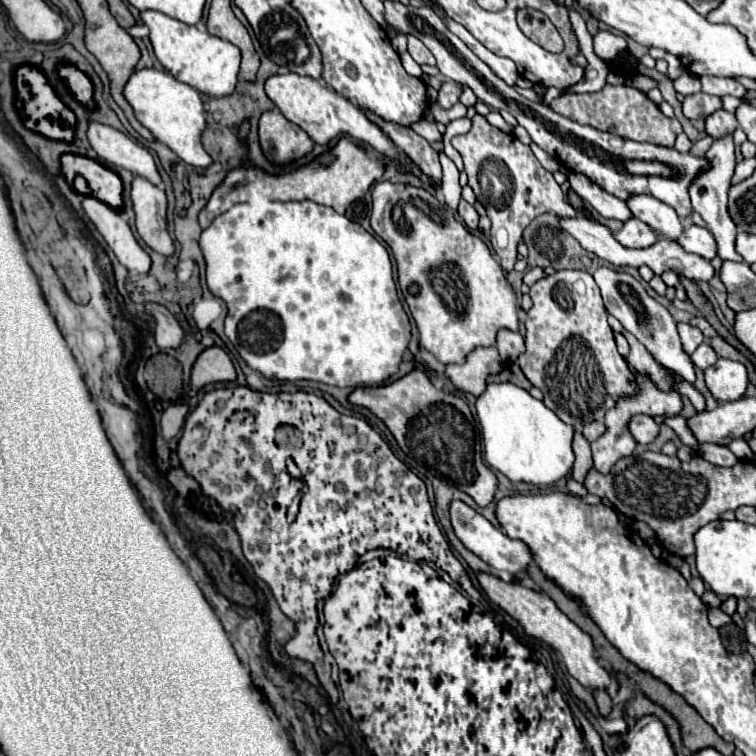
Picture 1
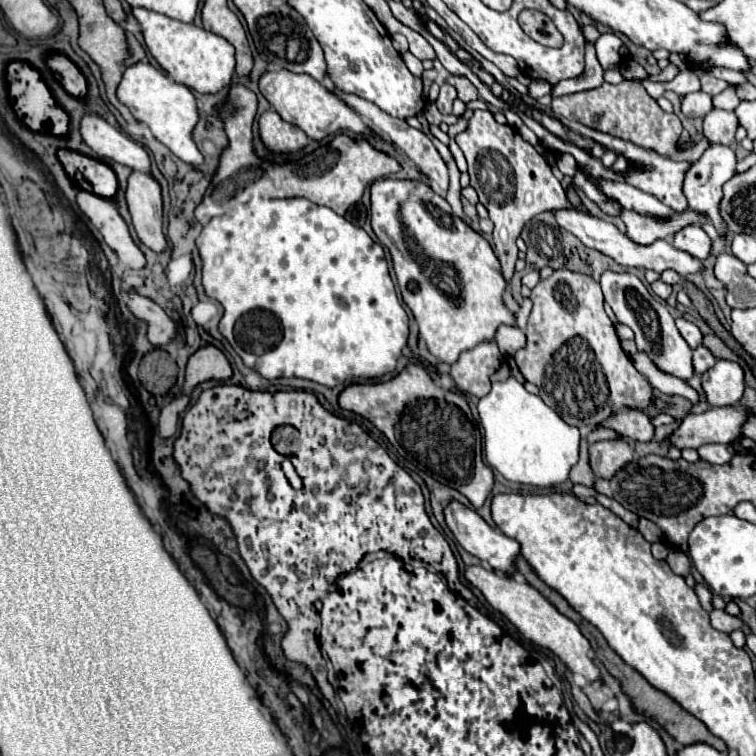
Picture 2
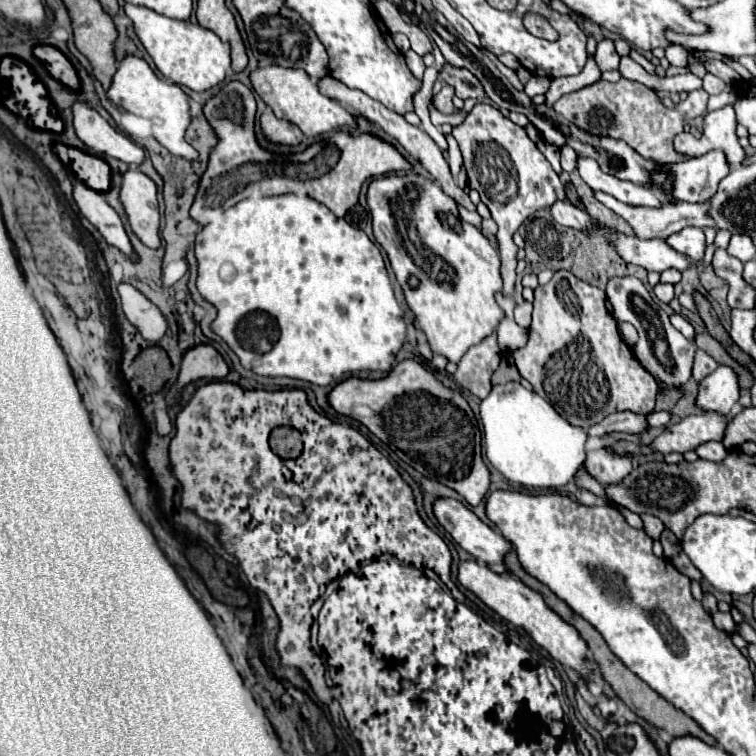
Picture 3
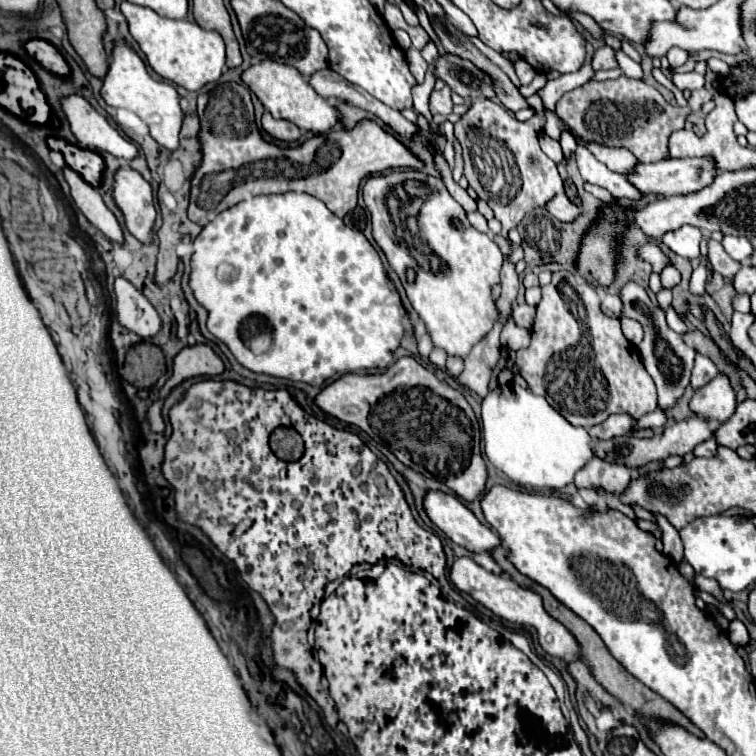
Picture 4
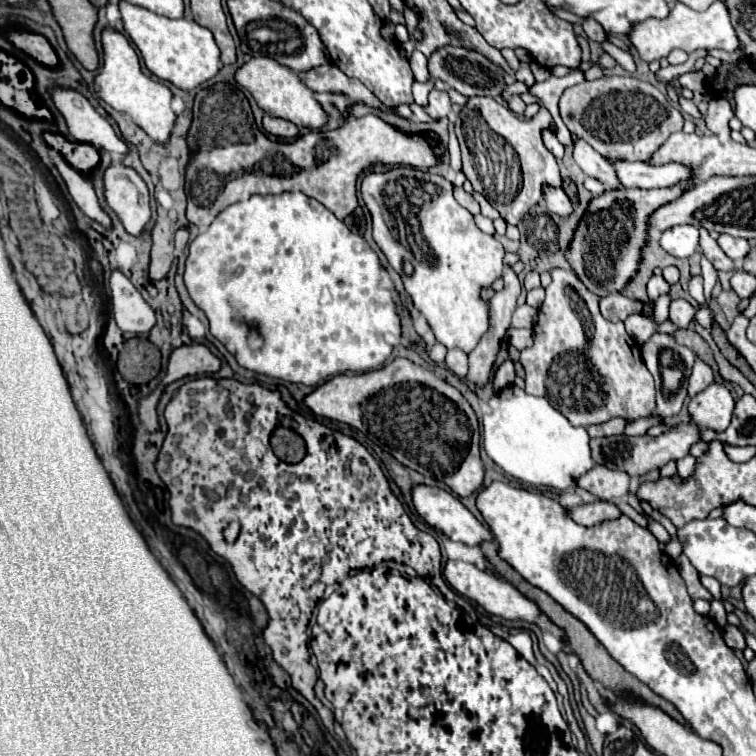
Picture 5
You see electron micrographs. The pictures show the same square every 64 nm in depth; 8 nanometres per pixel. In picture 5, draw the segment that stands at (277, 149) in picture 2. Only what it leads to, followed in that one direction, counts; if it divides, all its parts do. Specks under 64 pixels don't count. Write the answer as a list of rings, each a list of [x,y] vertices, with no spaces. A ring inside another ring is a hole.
[[[264,114],[262,126],[268,134],[274,134],[278,138],[296,138],[300,134],[296,124],[288,122],[288,120],[282,120],[282,118],[272,118],[268,114]]]

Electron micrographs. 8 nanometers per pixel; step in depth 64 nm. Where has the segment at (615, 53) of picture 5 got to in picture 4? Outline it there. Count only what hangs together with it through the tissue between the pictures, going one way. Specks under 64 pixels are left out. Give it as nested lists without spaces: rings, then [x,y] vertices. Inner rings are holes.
[[[616,52],[616,58],[618,58],[620,70],[622,70],[624,76],[628,76],[628,78],[636,78],[636,80],[642,80],[642,78],[644,78],[642,66],[640,66],[638,62],[634,62],[632,58],[628,58],[624,52]]]

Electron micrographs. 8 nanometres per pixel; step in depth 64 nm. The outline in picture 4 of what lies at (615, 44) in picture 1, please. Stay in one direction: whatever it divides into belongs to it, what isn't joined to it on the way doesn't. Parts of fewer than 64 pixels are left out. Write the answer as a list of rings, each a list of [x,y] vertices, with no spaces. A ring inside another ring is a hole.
[[[606,44],[600,46],[600,48],[594,52],[592,68],[594,68],[594,70],[610,70],[610,68],[618,68],[616,52],[614,52],[610,46],[606,46]]]

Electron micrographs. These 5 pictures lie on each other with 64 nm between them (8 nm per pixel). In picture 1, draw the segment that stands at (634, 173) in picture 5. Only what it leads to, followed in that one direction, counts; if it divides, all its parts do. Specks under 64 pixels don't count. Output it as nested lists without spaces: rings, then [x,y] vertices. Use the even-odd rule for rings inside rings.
[[[732,132],[716,138],[712,142],[710,150],[706,152],[706,156],[708,156],[708,160],[712,160],[712,172],[704,172],[704,176],[698,176],[696,184],[692,184],[692,188],[690,188],[692,208],[694,208],[694,212],[698,212],[702,216],[702,220],[708,226],[708,230],[714,234],[714,238],[718,242],[718,256],[722,260],[742,262],[742,256],[734,248],[734,242],[736,242],[736,224],[732,222],[732,218],[728,214],[728,188],[730,188],[730,178],[734,174],[734,166],[736,166]]]

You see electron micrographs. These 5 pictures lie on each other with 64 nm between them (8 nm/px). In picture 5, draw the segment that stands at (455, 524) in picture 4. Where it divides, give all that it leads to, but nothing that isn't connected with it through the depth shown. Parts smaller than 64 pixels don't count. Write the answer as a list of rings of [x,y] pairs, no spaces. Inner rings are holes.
[[[416,486],[414,504],[418,514],[430,526],[442,530],[454,542],[462,542],[466,546],[480,546],[486,540],[494,540],[492,532],[482,526],[458,498],[442,488]]]

